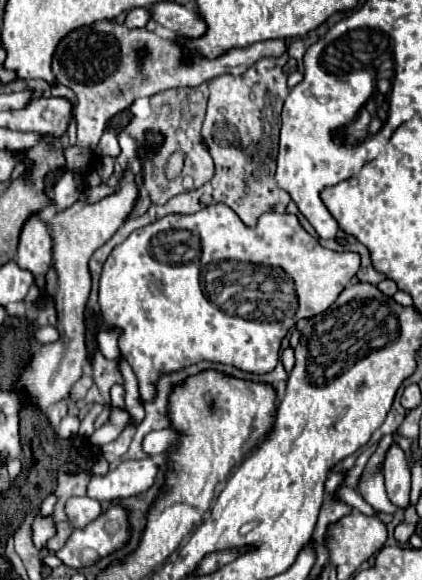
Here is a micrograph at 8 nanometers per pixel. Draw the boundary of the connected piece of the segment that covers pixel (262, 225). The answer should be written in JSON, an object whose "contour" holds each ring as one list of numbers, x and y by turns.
{"contour":[[214,204,214,206,206,206,196,214,172,214,172,216,164,216,136,232,132,232,120,246,116,246,112,250,112,254,108,256,108,260,104,262,102,274,100,274,100,282,98,282,98,296,100,296,100,310,104,316,106,326,118,326,122,328,122,336,118,340,118,344,122,344,122,358,130,364,130,368,134,370,138,382,140,382,140,396,142,400,150,400,152,398,152,384,156,382,160,372,172,372,172,370,180,370,184,366,196,364,200,360,210,360,210,362,224,362,224,364,234,364,240,370,246,372,270,372,280,356,280,344,282,338,288,334,288,330,304,318,312,318,320,312,324,312,334,300,336,296,344,290,344,286,354,278,354,274,360,268,360,254,356,252,334,252,328,250,324,246,320,246,318,240,314,240,314,236,310,236,302,224,298,222,298,216,294,214,278,214,278,212,266,212,258,218,256,228,248,228,242,224,242,220,236,216,234,210,230,210,226,204]]}

